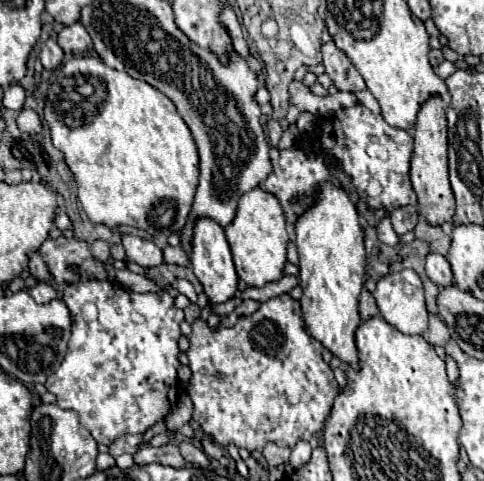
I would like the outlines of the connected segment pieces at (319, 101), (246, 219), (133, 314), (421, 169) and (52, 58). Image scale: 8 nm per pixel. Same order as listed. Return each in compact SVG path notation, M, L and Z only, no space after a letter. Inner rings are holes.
M292 81L288 91L290 91L290 103L296 105L300 111L308 111L312 115L328 115L340 107L350 107L358 103L358 99L352 93L342 93L342 91L318 97L302 81Z
M260 187L244 193L238 201L234 221L224 231L234 257L236 273L248 287L264 287L284 275L288 233L282 207L274 195L262 191Z
M88 281L68 285L62 299L72 315L72 337L62 365L46 381L46 389L56 395L58 405L76 411L80 423L104 445L110 445L120 435L144 433L154 423L162 421L170 411L168 391L178 385L180 369L178 339L182 335L180 323L184 321L184 311L174 305L174 297L166 291L134 293L110 281ZM88 301L98 309L96 321L84 321L80 315L82 305Z
M430 97L420 113L414 127L414 153L410 161L410 181L418 195L420 213L426 217L430 225L454 223L456 203L452 195L452 187L448 181L448 141L446 141L446 111L440 97Z
M48 39L44 43L42 53L40 53L40 61L42 61L44 69L48 69L48 71L54 71L64 61L64 51L60 49L60 45L54 39Z

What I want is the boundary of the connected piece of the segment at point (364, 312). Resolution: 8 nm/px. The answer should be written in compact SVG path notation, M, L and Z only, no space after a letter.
M362 289L362 295L360 295L360 317L366 321L370 317L378 315L378 305L372 297L372 293L368 289Z

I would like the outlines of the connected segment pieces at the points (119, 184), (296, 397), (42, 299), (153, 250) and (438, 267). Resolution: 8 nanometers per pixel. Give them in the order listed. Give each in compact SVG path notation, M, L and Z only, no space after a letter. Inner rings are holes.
M72 57L54 73L56 81L50 85L44 119L50 125L54 147L64 153L76 177L78 201L90 221L108 227L134 225L152 237L180 233L194 203L200 171L196 143L174 103L152 85L110 69L94 57Z
M286 293L262 303L254 315L240 317L230 329L220 327L218 331L212 331L204 321L196 319L192 323L190 349L186 353L192 371L188 387L188 395L194 403L192 419L220 445L234 443L248 451L262 451L262 447L272 441L294 449L298 439L308 441L314 433L322 431L324 419L340 391L332 369L322 361L322 349L324 347L304 331L300 303ZM216 373L220 373L222 379L216 379Z
M38 283L38 285L34 285L34 287L30 289L30 295L32 295L32 299L34 299L36 303L40 303L40 305L50 303L52 299L58 297L56 289L54 289L52 285L46 285L46 283Z
M122 235L122 247L126 251L126 259L142 267L156 267L162 263L160 247L156 247L156 243L148 239L140 239L136 235Z
M430 253L426 257L426 273L432 279L432 283L436 283L438 287L450 287L454 283L452 279L452 269L450 263L446 261L446 257Z

